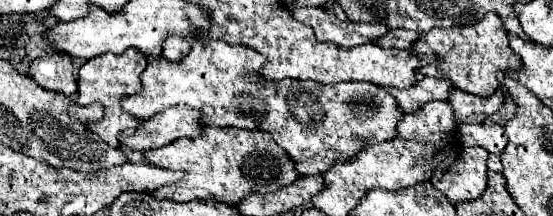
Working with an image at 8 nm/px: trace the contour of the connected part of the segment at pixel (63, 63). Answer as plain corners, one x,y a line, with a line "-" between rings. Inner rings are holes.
46,54
36,58
30,66
30,76
46,90
62,92
66,96
76,94
76,78
72,74
72,58
66,54

